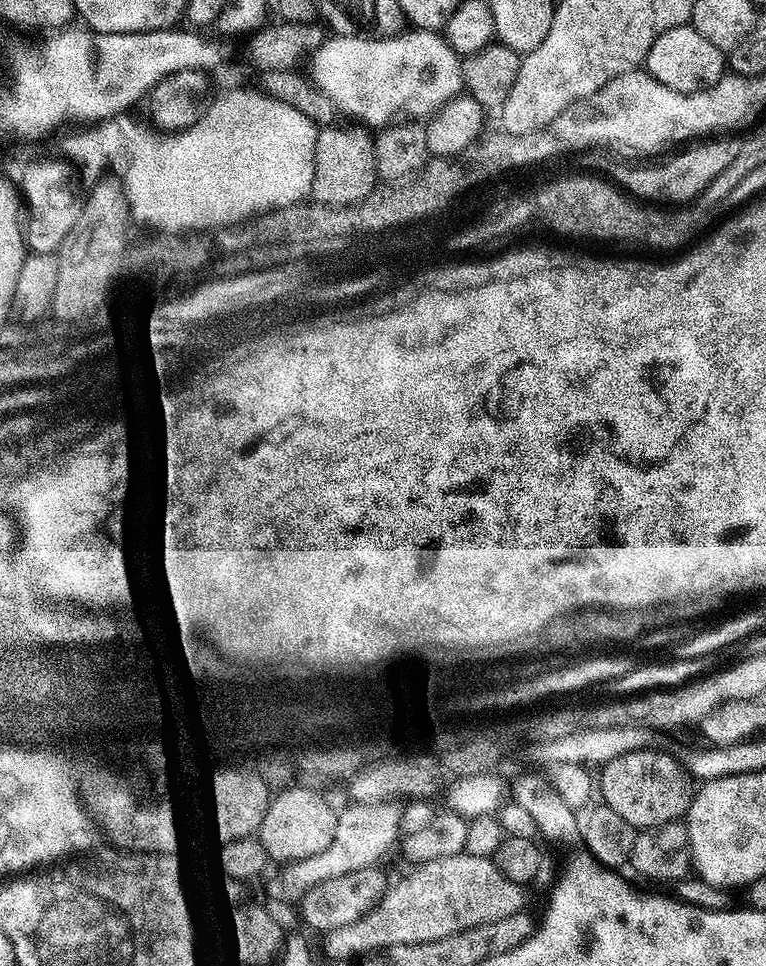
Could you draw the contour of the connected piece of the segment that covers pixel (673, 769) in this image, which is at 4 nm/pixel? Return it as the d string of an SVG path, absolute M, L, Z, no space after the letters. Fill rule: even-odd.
M642 749L636 753L622 754L603 765L598 772L598 792L610 810L626 818L630 826L643 830L674 824L687 817L694 784L685 768L674 758L662 752Z

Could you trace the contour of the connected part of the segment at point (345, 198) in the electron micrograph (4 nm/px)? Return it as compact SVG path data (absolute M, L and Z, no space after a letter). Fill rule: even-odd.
M324 126L316 133L314 146L314 182L311 199L323 204L350 204L366 198L378 184L374 136L367 127L336 128Z

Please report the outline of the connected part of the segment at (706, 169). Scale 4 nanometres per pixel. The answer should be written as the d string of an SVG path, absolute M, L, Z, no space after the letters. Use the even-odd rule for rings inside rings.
M722 136L693 143L681 149L681 154L672 157L664 164L652 164L649 167L622 164L614 177L615 183L623 191L628 190L634 196L650 200L646 202L660 204L660 201L686 202L690 199L693 201L737 156L738 146L731 144L728 139L730 138Z

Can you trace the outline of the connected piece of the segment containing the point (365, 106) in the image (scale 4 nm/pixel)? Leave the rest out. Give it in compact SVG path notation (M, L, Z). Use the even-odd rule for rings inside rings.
M404 30L394 36L373 38L370 36L337 36L335 34L321 39L310 52L312 74L310 80L318 91L326 96L332 107L341 113L349 112L353 121L379 130L391 121L398 112L409 112L409 117L427 117L440 107L444 101L459 95L460 60L443 35L432 30Z

